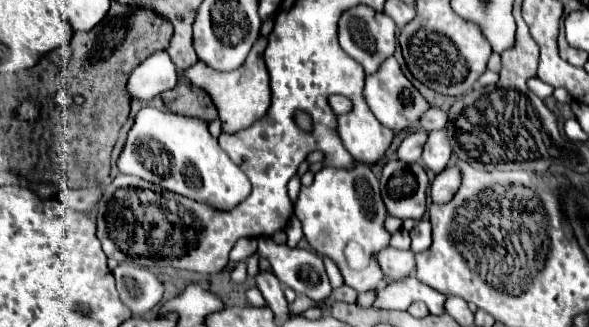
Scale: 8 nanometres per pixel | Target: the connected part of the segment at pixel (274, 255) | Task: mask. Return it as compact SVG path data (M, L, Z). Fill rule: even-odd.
M259 238L259 248L257 248L257 256L267 258L271 262L271 268L275 272L275 276L279 278L281 284L287 284L289 288L293 288L297 294L305 294L311 300L323 300L331 294L331 284L323 266L321 256L315 250L305 250L305 248L289 248L287 244L277 244L273 242L273 238Z

